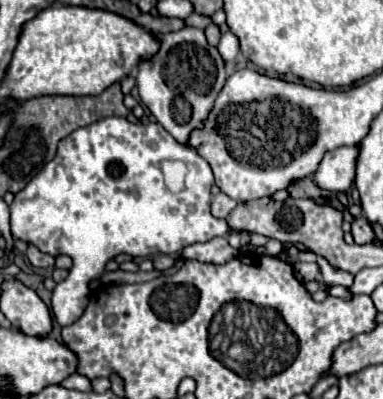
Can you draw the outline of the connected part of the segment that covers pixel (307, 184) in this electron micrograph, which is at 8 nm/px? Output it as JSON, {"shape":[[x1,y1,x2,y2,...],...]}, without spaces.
{"shape":[[301,178,301,180,295,180,289,188,287,188,289,196,293,198,327,198,327,196,333,196,331,192,321,192,321,188,317,188,313,184,311,178]]}

